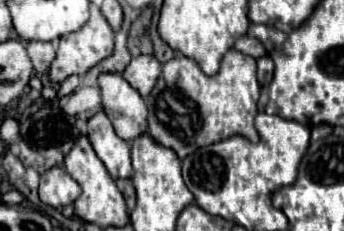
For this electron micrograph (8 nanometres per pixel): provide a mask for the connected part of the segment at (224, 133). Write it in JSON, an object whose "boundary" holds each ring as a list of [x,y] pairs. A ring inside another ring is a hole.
{"boundary":[[[230,49],[214,77],[204,75],[196,61],[188,57],[174,57],[164,63],[162,77],[146,97],[148,133],[154,137],[154,141],[158,141],[158,145],[174,149],[180,161],[196,149],[228,139],[232,135],[242,135],[252,143],[258,143],[258,133],[254,129],[258,97],[260,85],[256,79],[254,57]]]}

